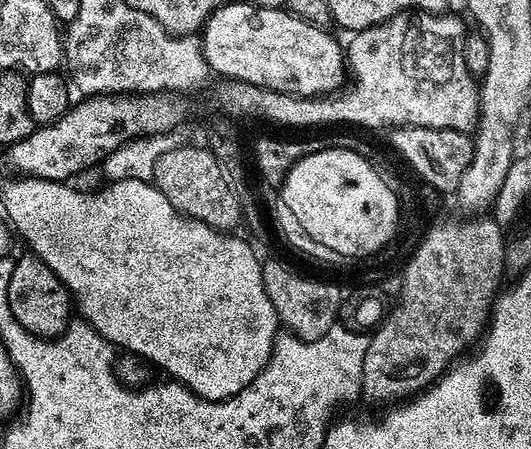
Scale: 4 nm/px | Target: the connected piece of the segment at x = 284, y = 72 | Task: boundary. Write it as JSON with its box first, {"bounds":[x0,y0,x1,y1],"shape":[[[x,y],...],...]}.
{"bounds":[202,2,346,96],"shape":[[[225,2],[208,15],[202,29],[202,51],[209,69],[228,80],[241,80],[270,90],[290,92],[293,96],[322,96],[331,94],[346,80],[346,56],[336,45],[334,37],[323,27],[300,20],[283,7],[260,8],[254,2],[232,4]]]}

